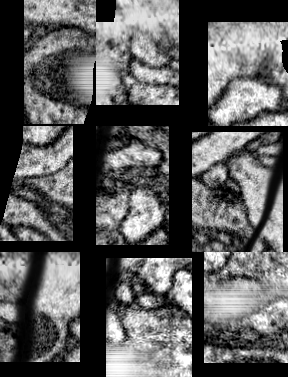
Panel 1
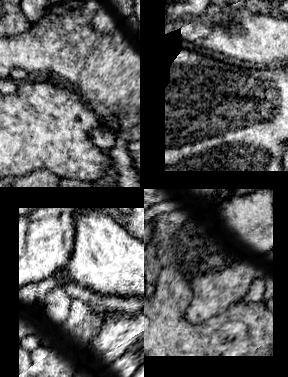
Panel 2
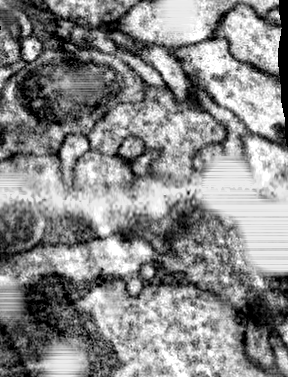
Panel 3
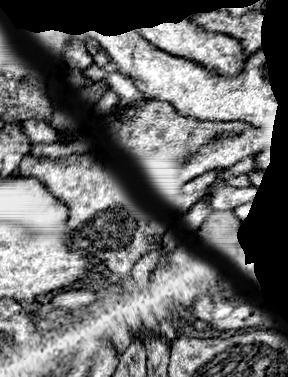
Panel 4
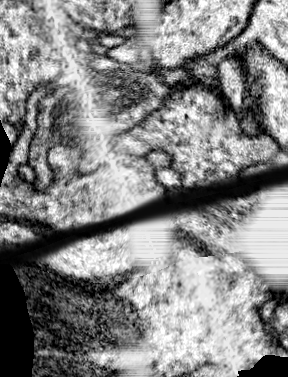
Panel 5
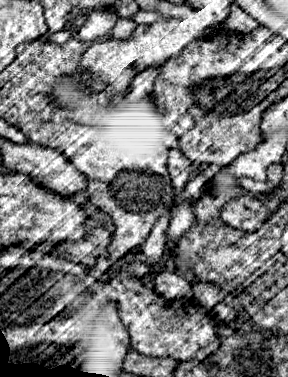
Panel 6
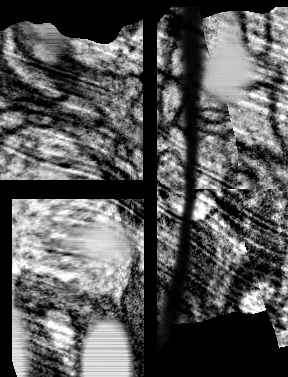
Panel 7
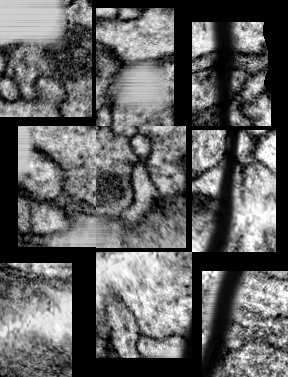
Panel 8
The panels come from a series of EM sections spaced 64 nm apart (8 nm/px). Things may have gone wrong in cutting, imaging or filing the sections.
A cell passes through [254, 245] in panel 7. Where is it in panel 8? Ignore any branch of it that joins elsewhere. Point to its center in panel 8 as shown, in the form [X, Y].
[71, 43]

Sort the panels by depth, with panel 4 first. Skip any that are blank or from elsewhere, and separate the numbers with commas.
4, 1, 6, 8, 2, 5, 3, 7

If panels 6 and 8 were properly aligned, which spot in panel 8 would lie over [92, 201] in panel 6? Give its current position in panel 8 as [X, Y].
[83, 194]

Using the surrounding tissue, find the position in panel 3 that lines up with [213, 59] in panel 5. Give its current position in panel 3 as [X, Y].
[180, 56]

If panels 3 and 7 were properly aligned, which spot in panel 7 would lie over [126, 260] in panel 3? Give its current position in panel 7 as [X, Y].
[139, 233]

